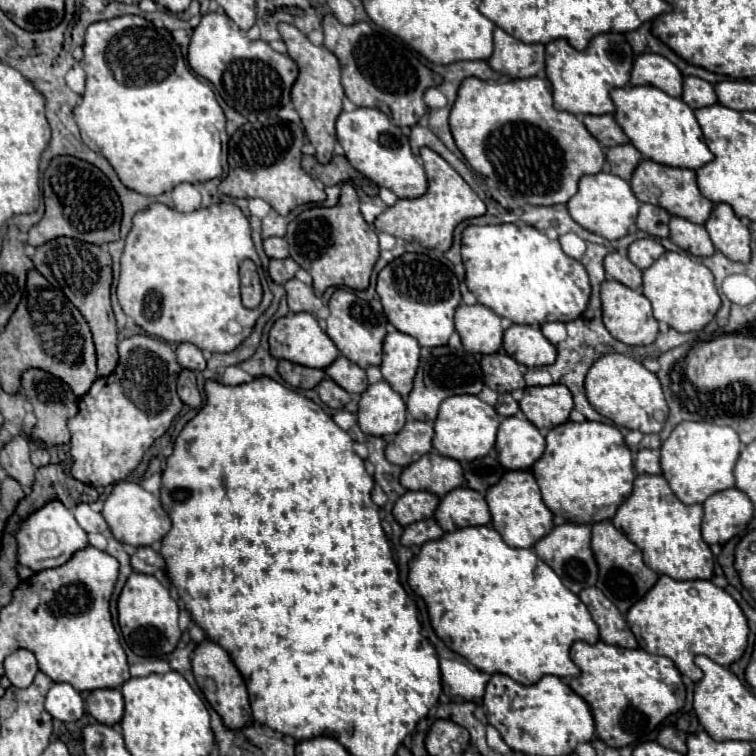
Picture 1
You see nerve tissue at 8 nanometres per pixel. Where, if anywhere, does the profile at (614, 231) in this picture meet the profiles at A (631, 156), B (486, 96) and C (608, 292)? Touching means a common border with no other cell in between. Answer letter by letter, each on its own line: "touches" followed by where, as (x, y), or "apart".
A: touches (617, 175)
B: touches (578, 182)
C: apart

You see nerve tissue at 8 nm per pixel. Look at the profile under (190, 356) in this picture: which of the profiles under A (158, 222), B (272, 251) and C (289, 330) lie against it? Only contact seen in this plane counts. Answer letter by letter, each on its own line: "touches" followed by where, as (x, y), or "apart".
A: touches (192, 343)
B: apart
C: apart

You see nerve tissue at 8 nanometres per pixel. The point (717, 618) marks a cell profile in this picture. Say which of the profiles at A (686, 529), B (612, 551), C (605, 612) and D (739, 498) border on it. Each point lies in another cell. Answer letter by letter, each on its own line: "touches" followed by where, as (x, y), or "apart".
A: touches (683, 580)
B: touches (642, 596)
C: touches (630, 630)
D: apart

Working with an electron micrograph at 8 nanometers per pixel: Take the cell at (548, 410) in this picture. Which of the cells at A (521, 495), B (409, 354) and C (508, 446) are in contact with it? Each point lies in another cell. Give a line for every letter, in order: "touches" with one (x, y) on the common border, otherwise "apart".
A: apart
B: apart
C: touches (532, 423)

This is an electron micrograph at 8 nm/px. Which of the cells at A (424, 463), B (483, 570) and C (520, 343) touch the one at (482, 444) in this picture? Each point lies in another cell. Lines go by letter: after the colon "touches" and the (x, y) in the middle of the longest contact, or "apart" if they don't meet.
A: touches (446, 456)
B: apart
C: apart

